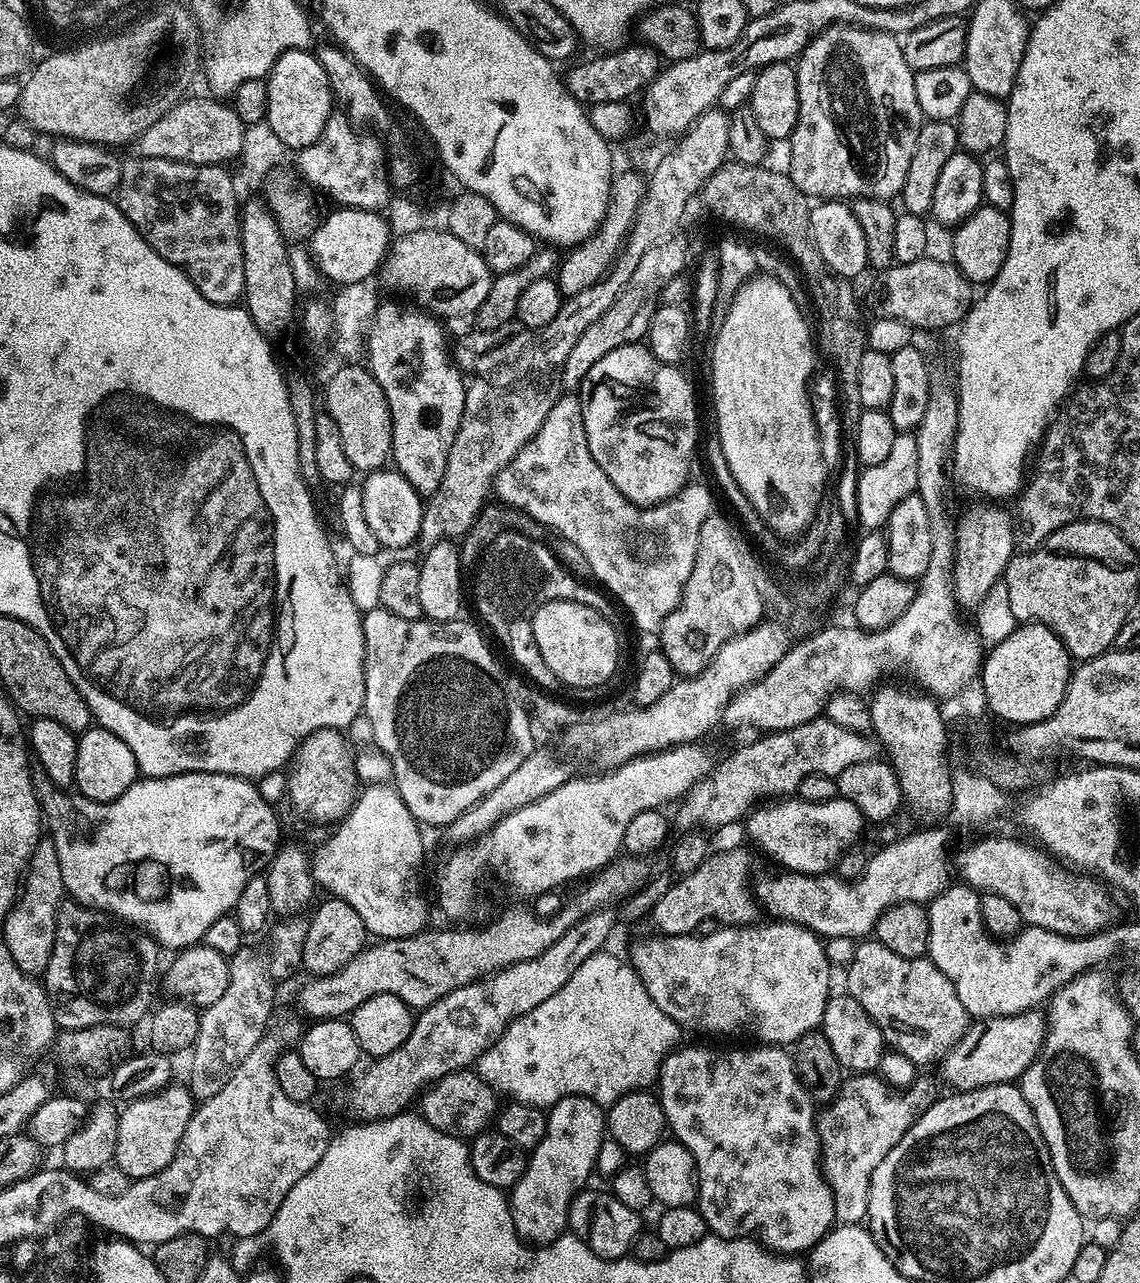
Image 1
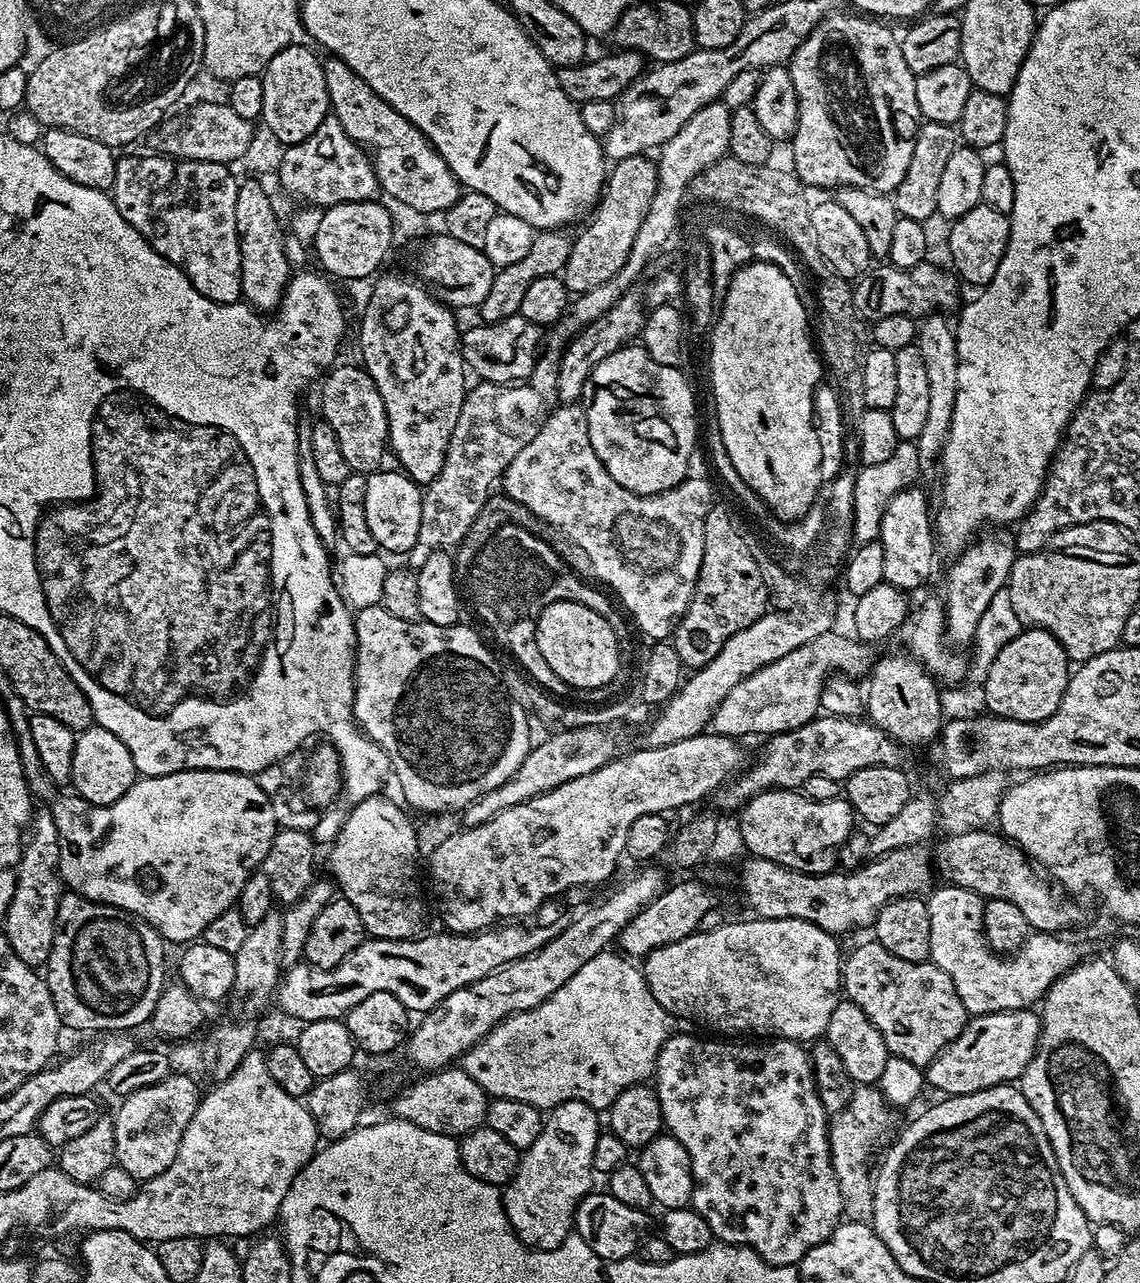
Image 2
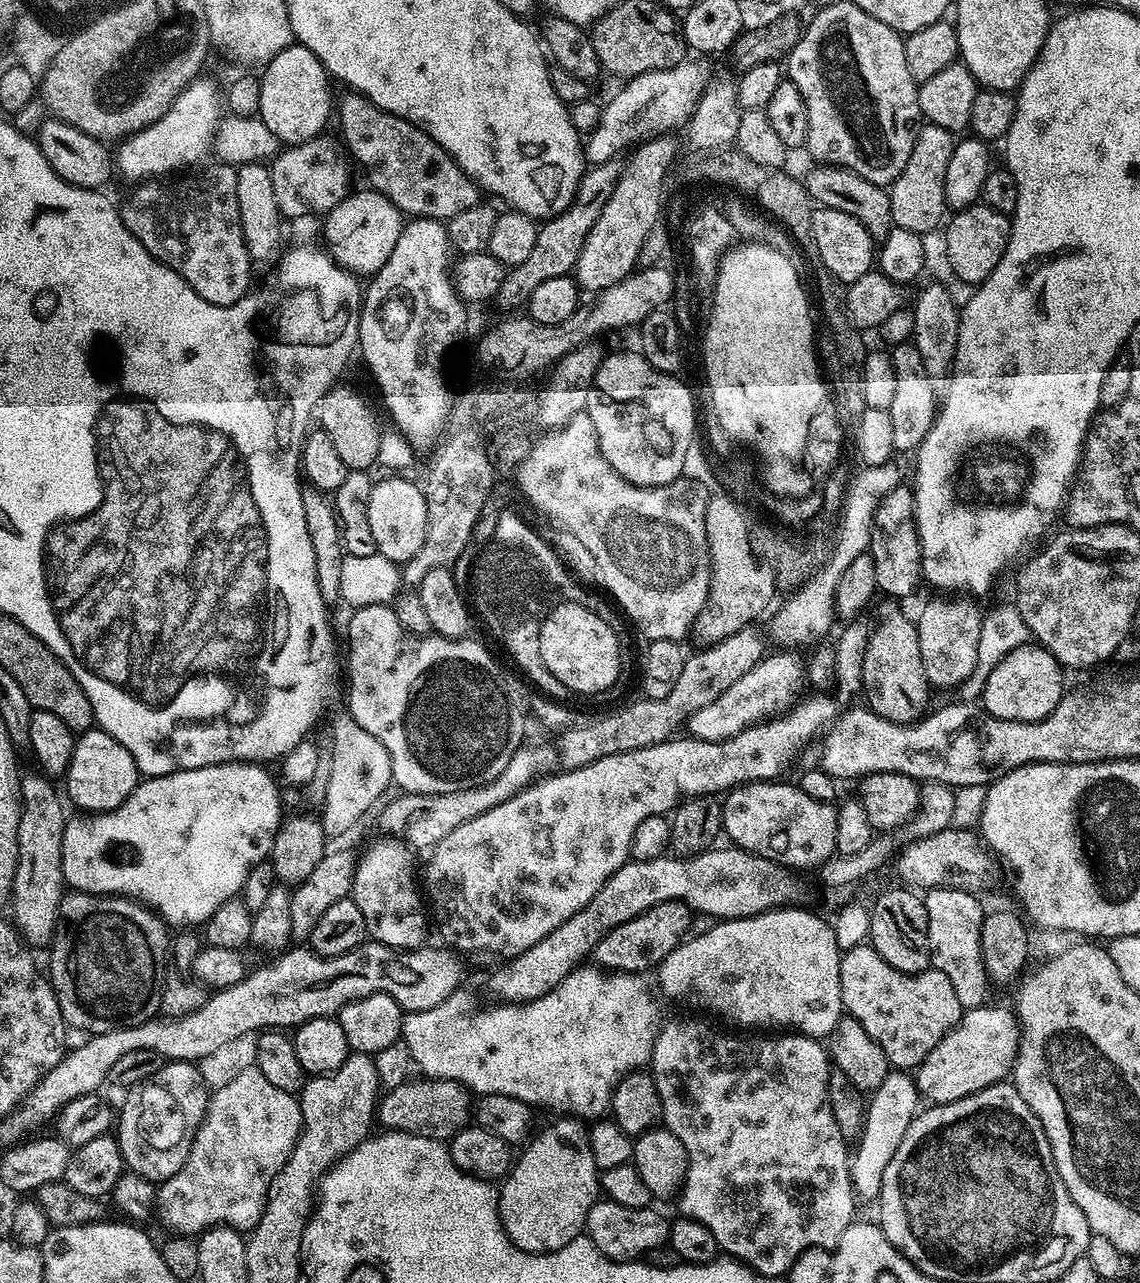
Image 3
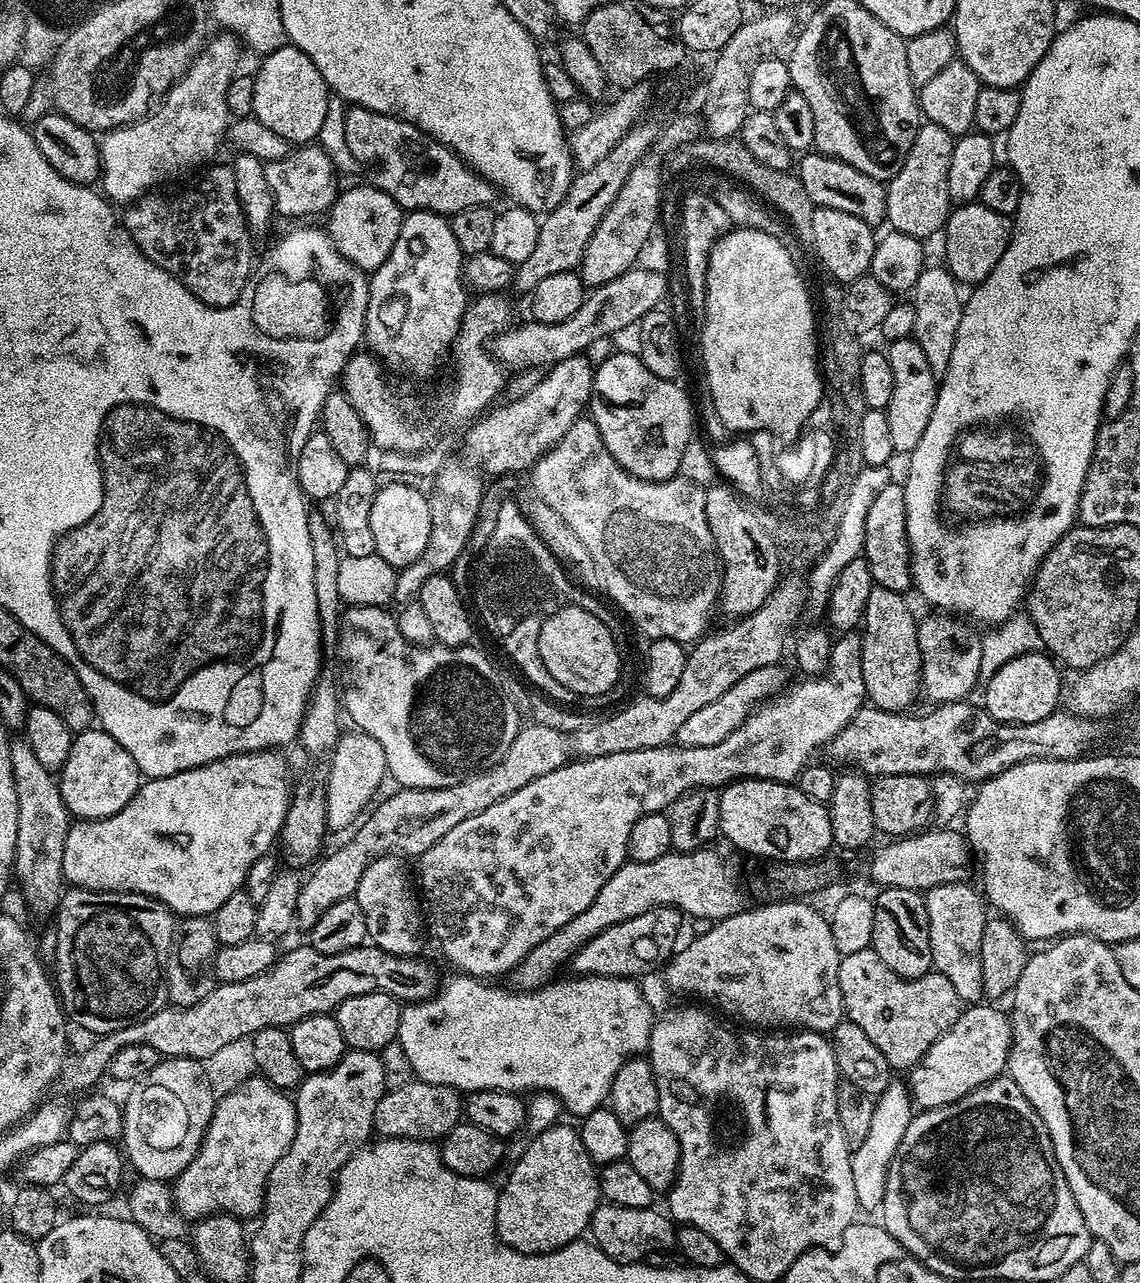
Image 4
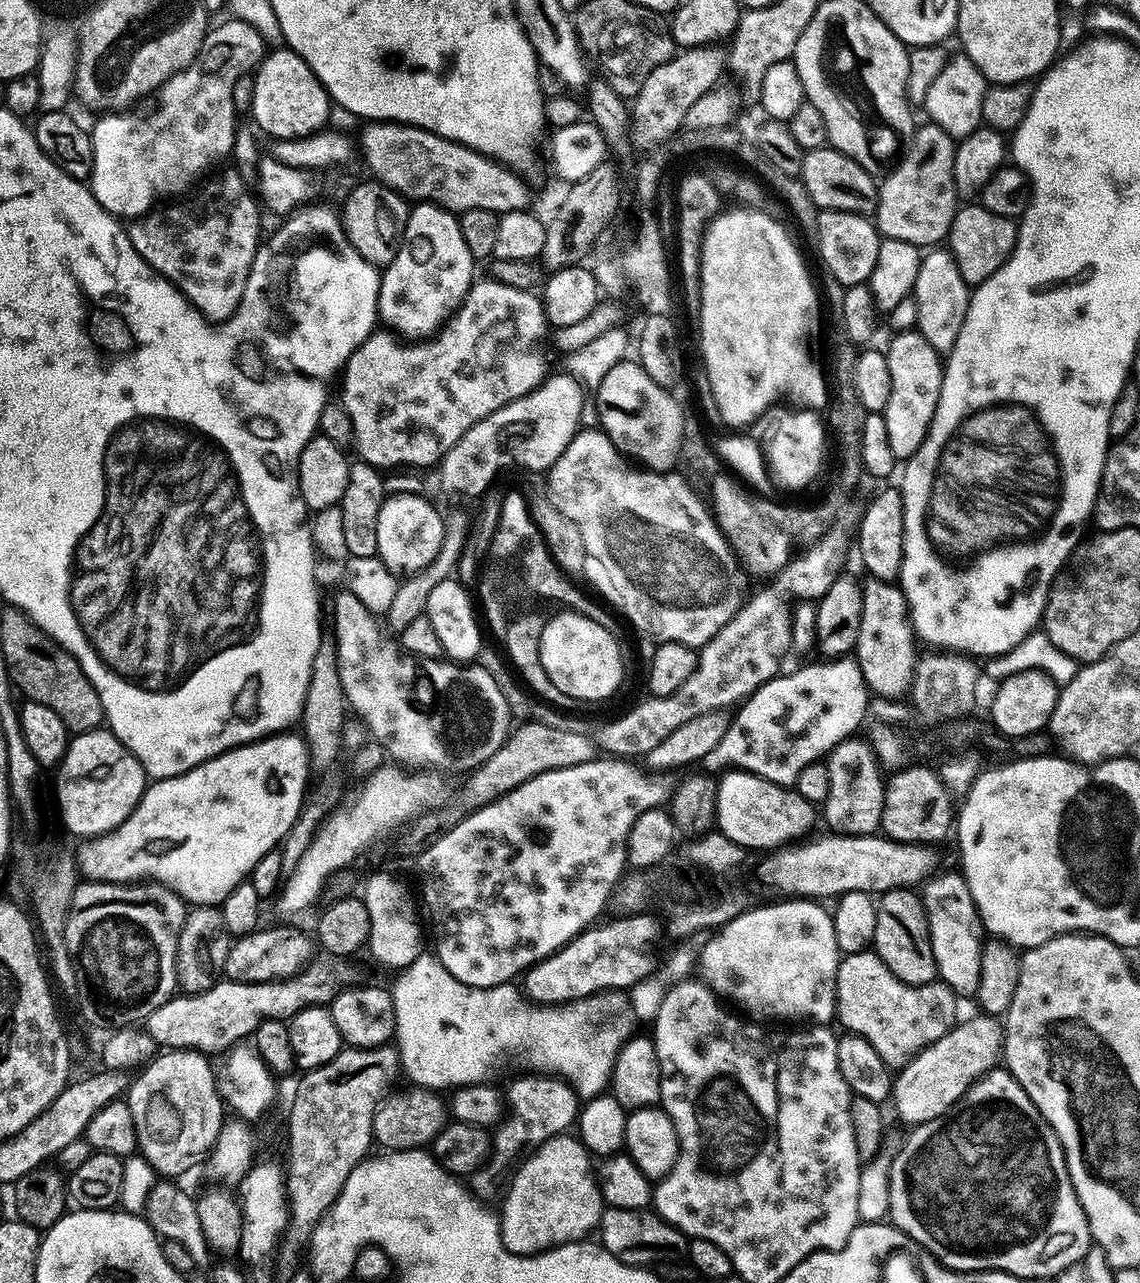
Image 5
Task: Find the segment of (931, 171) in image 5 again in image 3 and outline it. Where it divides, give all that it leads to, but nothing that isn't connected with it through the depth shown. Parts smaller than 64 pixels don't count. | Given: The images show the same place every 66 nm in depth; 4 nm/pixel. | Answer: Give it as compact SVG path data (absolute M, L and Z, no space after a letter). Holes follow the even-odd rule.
M925 123L917 131L914 150L910 150L910 158L906 158L906 166L902 174L898 174L898 178L890 185L888 197L895 227L928 234L940 219L941 221L945 219L946 170L950 166L950 154L954 154L956 142L957 137L942 126Z

